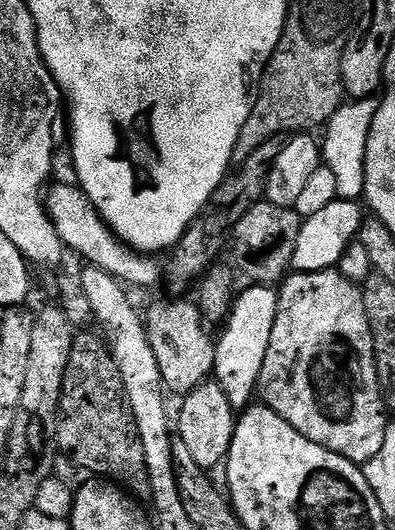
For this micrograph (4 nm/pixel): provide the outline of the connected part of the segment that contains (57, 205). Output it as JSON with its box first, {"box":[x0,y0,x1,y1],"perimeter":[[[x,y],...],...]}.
{"box":[45,184,164,290],"perimeter":[[[58,184],[45,193],[46,212],[52,218],[62,244],[78,252],[81,259],[91,267],[104,270],[129,287],[148,290],[151,289],[150,286],[158,282],[160,284],[164,276],[161,263],[158,264],[155,257],[138,253],[129,245],[123,244],[107,227],[96,206],[92,206],[92,202],[83,194],[81,188],[70,184]]]}

